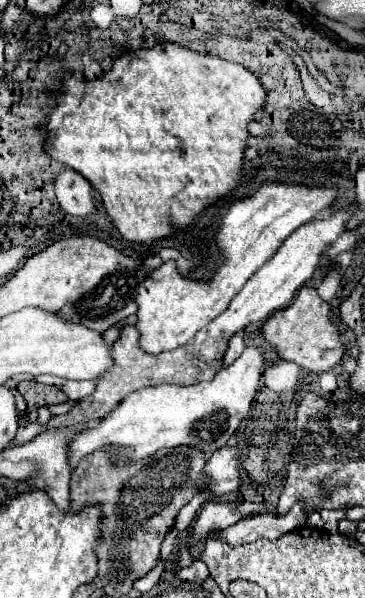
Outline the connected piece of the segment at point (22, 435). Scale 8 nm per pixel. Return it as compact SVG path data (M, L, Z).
M30 423L28 427L24 427L24 429L18 429L18 433L16 433L16 445L20 445L20 443L24 443L24 441L30 441L30 439L34 439L36 437L36 433L42 433L42 431L46 431L48 427L38 427L36 423Z

